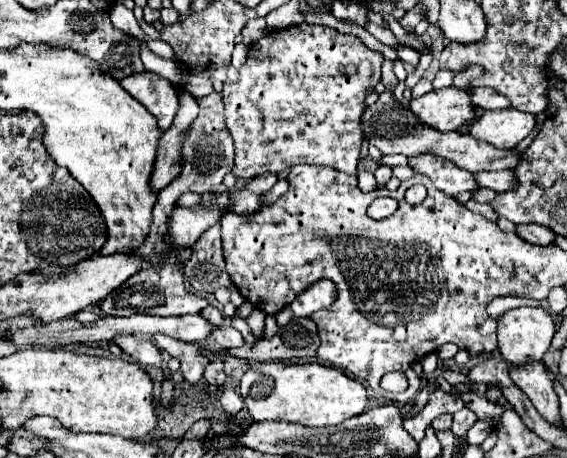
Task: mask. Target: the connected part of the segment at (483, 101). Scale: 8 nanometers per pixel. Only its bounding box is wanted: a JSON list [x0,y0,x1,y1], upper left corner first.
[473,87,511,109]

